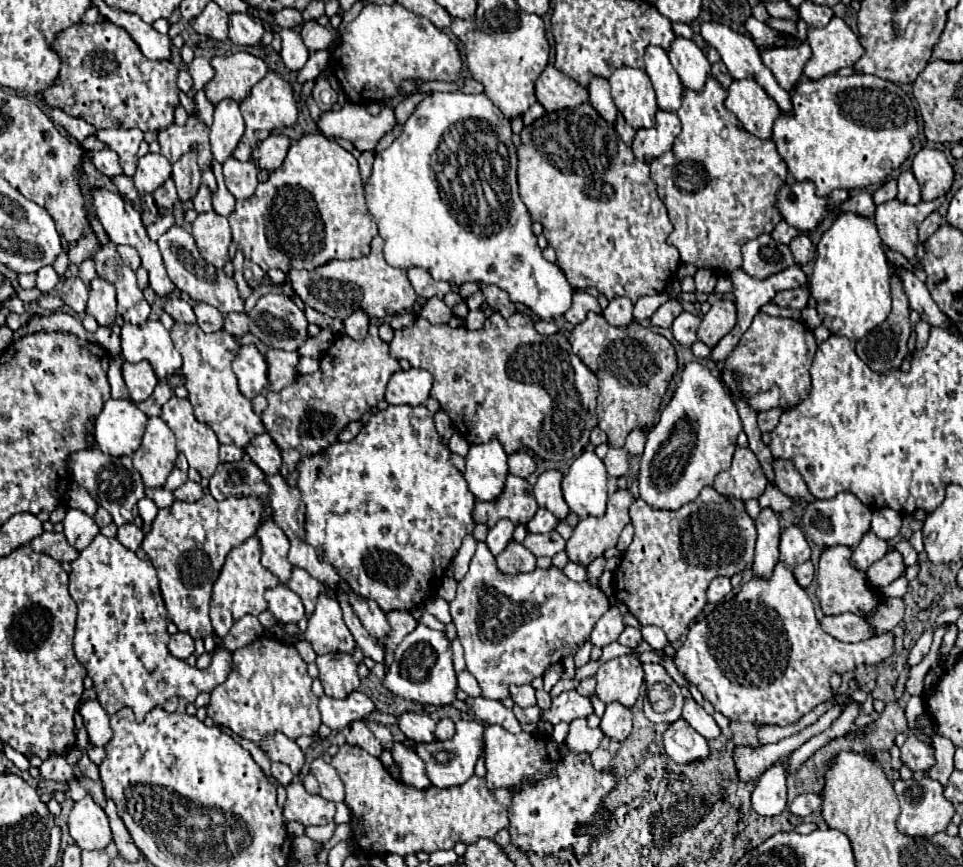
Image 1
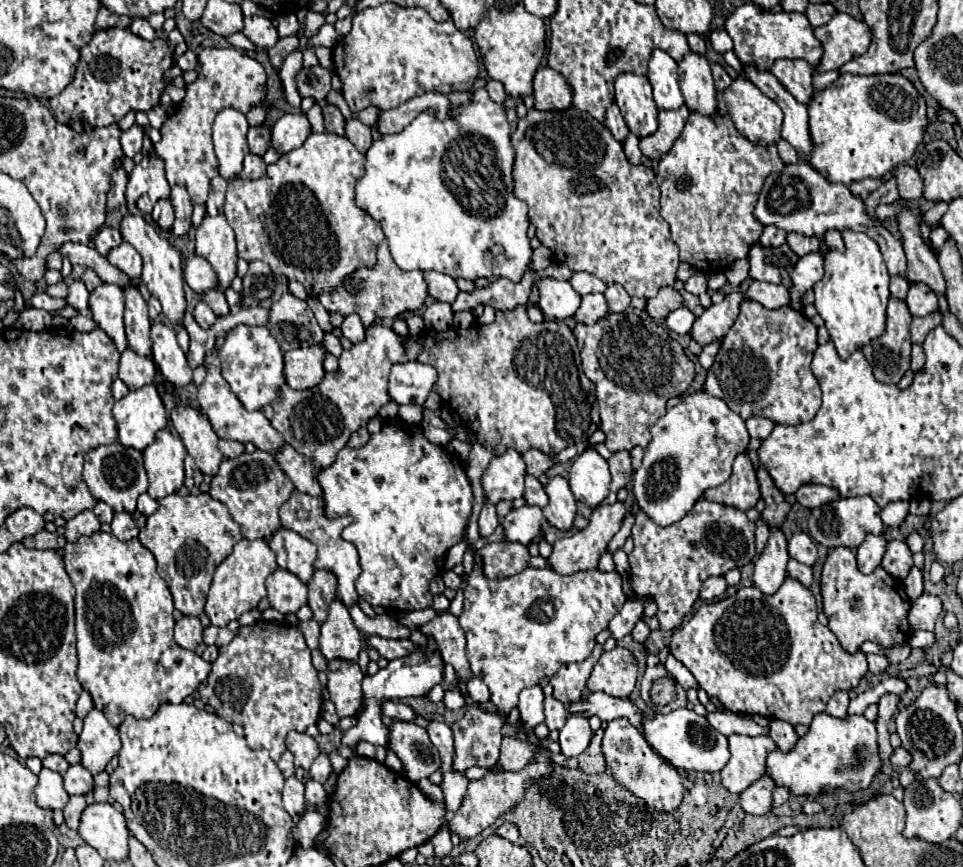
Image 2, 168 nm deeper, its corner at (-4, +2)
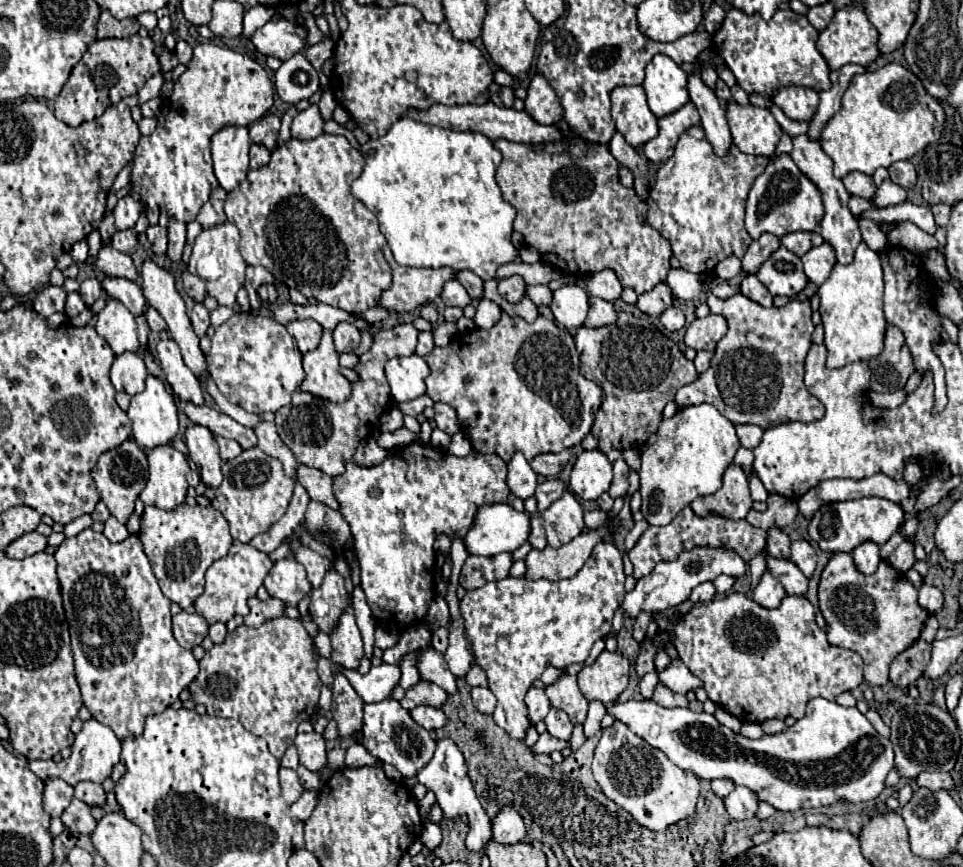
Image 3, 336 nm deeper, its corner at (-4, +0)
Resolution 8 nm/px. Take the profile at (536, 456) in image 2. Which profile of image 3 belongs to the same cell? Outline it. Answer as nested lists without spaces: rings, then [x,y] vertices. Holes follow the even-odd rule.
[[[564,449],[560,453],[544,453],[544,455],[536,455],[532,461],[530,461],[530,467],[544,475],[544,477],[556,477],[564,467],[566,463],[570,461],[570,449]]]

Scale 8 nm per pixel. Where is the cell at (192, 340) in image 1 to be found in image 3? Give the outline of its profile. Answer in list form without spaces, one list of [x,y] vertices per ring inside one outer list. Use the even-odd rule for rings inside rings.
[[[260,421],[256,427],[254,427],[254,433],[258,437],[258,447],[270,455],[270,457],[276,457],[282,461],[284,465],[284,473],[288,477],[294,477],[294,469],[296,469],[296,459],[292,455],[292,451],[282,443],[282,439],[278,437],[276,433],[276,425],[274,423],[268,423],[268,421]]]

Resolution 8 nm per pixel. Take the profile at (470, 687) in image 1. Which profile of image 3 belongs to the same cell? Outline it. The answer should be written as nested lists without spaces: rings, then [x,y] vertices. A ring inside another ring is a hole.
[[[472,687],[472,701],[480,713],[492,715],[494,705],[496,705],[496,697],[488,687]]]

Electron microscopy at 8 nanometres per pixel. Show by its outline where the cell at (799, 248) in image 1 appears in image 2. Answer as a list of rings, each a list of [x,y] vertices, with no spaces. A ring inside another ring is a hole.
[[[795,232],[788,233],[786,243],[790,245],[790,249],[792,249],[798,257],[802,257],[802,255],[806,255],[806,253],[816,252],[820,248],[820,241],[817,237],[804,237],[804,235]]]

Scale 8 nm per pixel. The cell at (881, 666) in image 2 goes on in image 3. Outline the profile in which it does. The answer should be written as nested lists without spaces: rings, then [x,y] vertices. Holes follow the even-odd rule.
[[[836,553],[828,565],[822,571],[820,587],[818,587],[818,599],[820,599],[820,611],[826,619],[826,633],[828,641],[832,645],[852,649],[864,659],[864,679],[870,685],[886,685],[890,663],[896,659],[898,653],[906,651],[922,631],[924,621],[928,619],[928,613],[920,609],[918,605],[918,591],[912,587],[912,583],[896,569],[892,569],[886,561],[878,565],[878,571],[872,575],[864,575],[856,569],[854,559],[850,553]]]

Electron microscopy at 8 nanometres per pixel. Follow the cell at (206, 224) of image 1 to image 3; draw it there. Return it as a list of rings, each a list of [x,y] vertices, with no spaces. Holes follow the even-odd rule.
[[[230,221],[214,225],[210,229],[204,229],[196,237],[194,251],[192,251],[190,261],[188,261],[188,271],[192,275],[198,273],[198,277],[208,287],[208,295],[216,297],[216,301],[220,305],[228,305],[228,307],[236,301],[236,293],[238,293],[238,289],[244,283],[246,263],[244,263],[244,259],[238,253],[238,239],[240,239],[240,233],[238,233],[238,229]]]

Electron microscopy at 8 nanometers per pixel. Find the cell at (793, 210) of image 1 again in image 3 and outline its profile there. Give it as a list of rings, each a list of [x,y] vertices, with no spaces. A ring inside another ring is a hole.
[[[780,155],[774,161],[770,161],[766,171],[756,179],[748,195],[746,227],[754,239],[760,237],[762,233],[772,233],[776,237],[782,237],[792,231],[814,231],[818,229],[822,217],[824,217],[824,205],[818,187],[796,167],[790,155]]]

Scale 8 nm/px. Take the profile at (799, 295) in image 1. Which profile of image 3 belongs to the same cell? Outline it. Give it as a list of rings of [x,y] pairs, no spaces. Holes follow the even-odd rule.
[[[746,275],[742,281],[742,295],[746,295],[748,299],[760,303],[762,307],[772,307],[772,293],[756,279],[756,275]]]

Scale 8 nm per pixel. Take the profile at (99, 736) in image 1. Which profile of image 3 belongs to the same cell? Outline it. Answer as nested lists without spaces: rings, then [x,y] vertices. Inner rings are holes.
[[[96,719],[84,721],[82,731],[76,735],[72,755],[68,759],[62,759],[60,763],[50,763],[50,761],[30,761],[30,769],[40,777],[60,777],[70,785],[76,785],[80,781],[94,781],[102,783],[106,777],[110,777],[112,767],[120,761],[120,739],[114,735],[114,731],[108,725],[98,723]]]

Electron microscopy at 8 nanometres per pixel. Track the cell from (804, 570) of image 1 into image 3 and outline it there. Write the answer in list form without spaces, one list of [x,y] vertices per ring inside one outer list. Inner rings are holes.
[[[766,557],[768,571],[780,579],[788,595],[804,595],[808,589],[808,577],[790,561],[790,559],[774,559]]]

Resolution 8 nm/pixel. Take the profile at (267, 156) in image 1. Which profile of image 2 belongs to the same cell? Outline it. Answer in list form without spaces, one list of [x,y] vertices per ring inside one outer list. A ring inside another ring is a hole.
[[[288,113],[280,117],[272,127],[272,147],[278,153],[288,153],[300,147],[310,133],[312,133],[310,121],[304,113],[294,113],[294,115]]]

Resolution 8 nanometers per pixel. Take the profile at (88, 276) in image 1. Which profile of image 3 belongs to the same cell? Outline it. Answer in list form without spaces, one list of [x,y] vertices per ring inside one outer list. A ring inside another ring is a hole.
[[[88,277],[80,283],[80,295],[86,305],[92,305],[96,299],[104,297],[104,289],[96,277]]]

